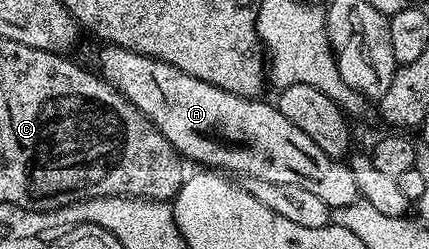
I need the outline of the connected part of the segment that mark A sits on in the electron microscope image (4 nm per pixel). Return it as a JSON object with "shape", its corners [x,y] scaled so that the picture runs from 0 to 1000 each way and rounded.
{"shape":[[[249,181],[242,185],[242,193],[242,205],[231,221],[231,269],[226,265],[228,297],[235,301],[254,341],[270,349],[270,357],[275,357],[280,373],[287,378],[287,386],[291,386],[291,394],[303,406],[303,414],[312,422],[315,434],[324,442],[354,502],[359,502],[359,510],[366,514],[366,522],[394,566],[394,582],[403,582],[403,598],[415,606],[429,643],[443,647],[443,639],[448,639],[450,651],[464,655],[455,663],[471,663],[483,679],[508,679],[520,695],[541,695],[538,687],[550,687],[552,699],[566,703],[564,711],[573,711],[576,719],[606,719],[608,727],[636,727],[646,743],[697,751],[704,767],[718,767],[739,791],[748,791],[748,807],[758,807],[758,823],[774,839],[786,831],[811,831],[814,823],[839,811],[832,723],[823,711],[816,667],[811,667],[807,651],[788,639],[769,639],[758,614],[748,614],[748,598],[739,598],[739,578],[734,578],[709,526],[692,518],[692,502],[683,502],[683,486],[674,486],[674,470],[664,470],[664,454],[655,454],[639,410],[611,414],[611,394],[604,390],[573,398],[552,373],[534,373],[524,357],[515,357],[494,333],[469,325],[441,293],[422,293],[422,277],[413,277],[385,245],[352,237],[343,221],[322,221],[315,205],[303,205],[289,189]]]}

